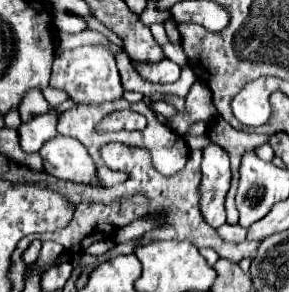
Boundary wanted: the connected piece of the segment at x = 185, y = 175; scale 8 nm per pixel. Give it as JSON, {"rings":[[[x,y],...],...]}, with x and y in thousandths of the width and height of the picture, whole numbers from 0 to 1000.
{"rings":[[[381,490],[353,503],[346,527],[360,558],[374,572],[398,572],[398,582],[426,582],[450,606],[436,627],[401,634],[401,640],[298,640],[298,634],[256,634],[256,627],[221,627],[201,620],[201,661],[221,675],[242,675],[263,702],[256,750],[242,757],[235,777],[194,791],[194,798],[159,798],[131,805],[131,818],[194,818],[221,846],[228,866],[270,866],[298,853],[325,812],[332,825],[374,818],[401,784],[443,771],[450,757],[471,757],[484,743],[554,743],[561,764],[554,777],[526,784],[505,798],[505,825],[567,825],[567,818],[616,818],[616,825],[664,825],[685,853],[699,846],[734,846],[761,880],[796,887],[824,901],[844,880],[879,880],[893,832],[879,825],[844,825],[844,832],[782,832],[754,812],[747,784],[713,771],[692,716],[685,716],[685,640],[692,640],[692,558],[699,555],[699,514],[661,521],[640,575],[602,599],[602,606],[567,606],[526,579],[526,545],[519,521],[502,507],[429,503],[415,490]]]}

